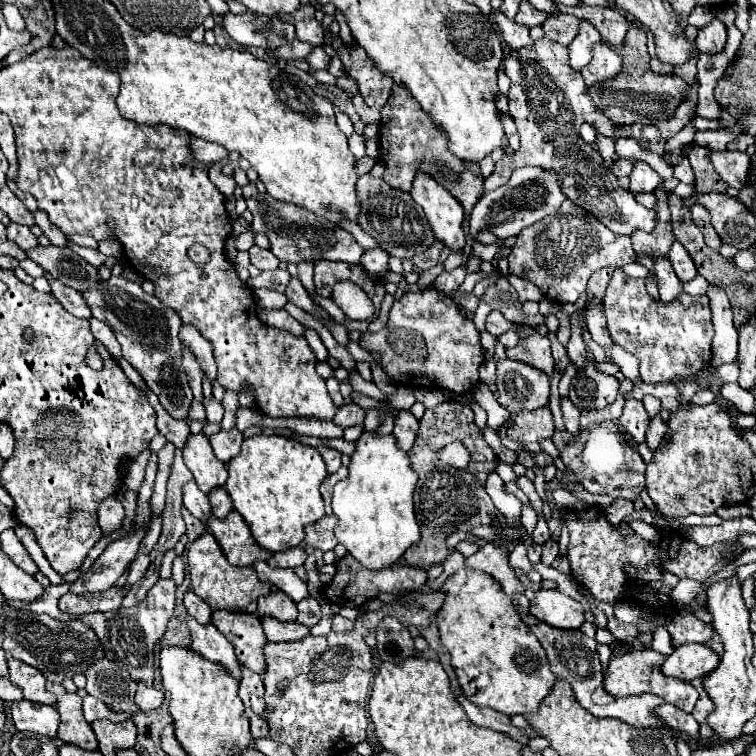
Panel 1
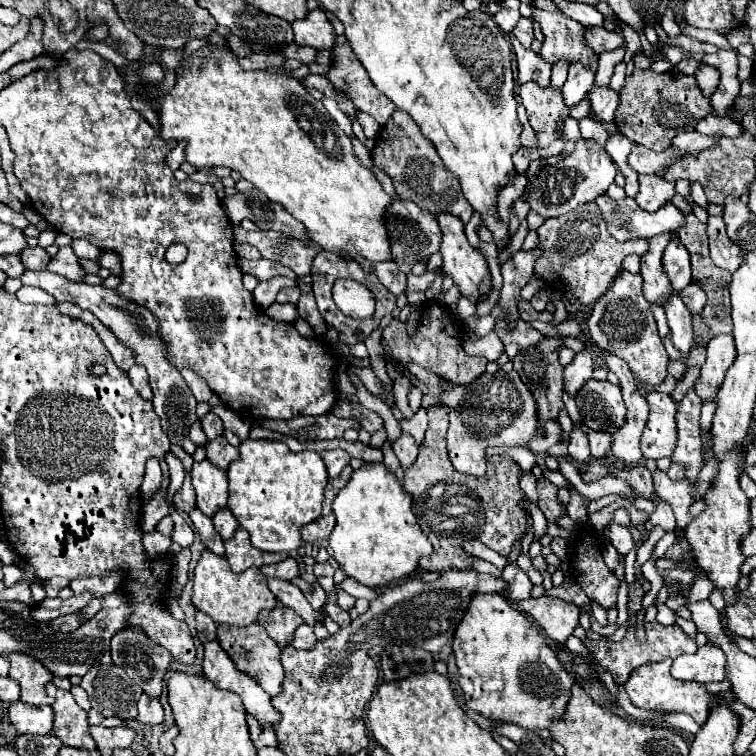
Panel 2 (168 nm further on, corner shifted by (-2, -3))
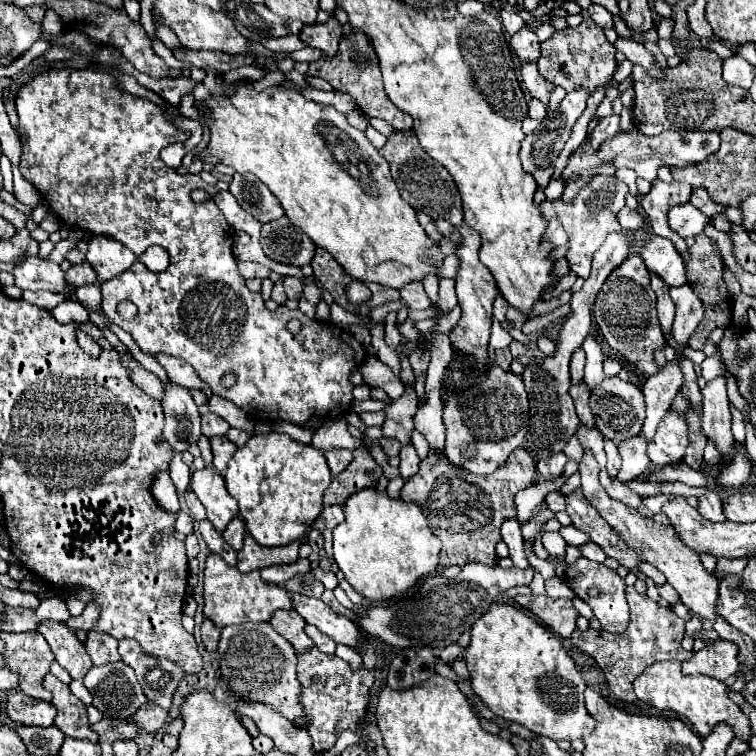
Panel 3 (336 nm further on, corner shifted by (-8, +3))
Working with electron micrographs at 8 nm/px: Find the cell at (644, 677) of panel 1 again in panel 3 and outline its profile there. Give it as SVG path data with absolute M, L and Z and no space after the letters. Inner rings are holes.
M662 661L646 667L646 671L638 675L638 679L634 681L634 691L636 691L636 697L646 705L652 705L656 709L670 709L686 717L700 737L708 737L710 731L720 723L730 725L734 731L734 737L746 743L752 735L750 721L740 711L740 707L728 697L728 687L722 681L706 675L684 675L680 671L678 661Z

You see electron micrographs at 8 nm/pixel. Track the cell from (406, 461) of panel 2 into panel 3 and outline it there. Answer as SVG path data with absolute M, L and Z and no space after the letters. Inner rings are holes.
M406 445L406 447L402 447L400 449L400 475L404 477L404 479L410 479L416 471L418 471L418 465L420 465L420 459L418 459L418 455L416 455L416 449L412 447L412 445Z

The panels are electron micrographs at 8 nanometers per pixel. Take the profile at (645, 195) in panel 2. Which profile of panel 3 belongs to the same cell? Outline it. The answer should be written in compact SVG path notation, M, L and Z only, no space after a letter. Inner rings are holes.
M656 179L650 193L642 197L642 209L644 209L644 215L648 219L652 233L670 239L674 243L676 251L680 253L680 257L684 259L684 263L690 261L690 251L688 251L686 241L670 229L668 211L676 205L688 203L690 195L692 195L692 187L688 183L678 183L678 181L664 183L664 181Z

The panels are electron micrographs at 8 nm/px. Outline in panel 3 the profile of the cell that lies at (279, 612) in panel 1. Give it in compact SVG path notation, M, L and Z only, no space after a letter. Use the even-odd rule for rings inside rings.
M288 609L288 611L276 611L270 619L270 625L284 637L292 643L292 647L296 649L296 653L304 653L308 649L314 647L314 641L310 641L306 635L304 635L304 619L294 611L294 609Z

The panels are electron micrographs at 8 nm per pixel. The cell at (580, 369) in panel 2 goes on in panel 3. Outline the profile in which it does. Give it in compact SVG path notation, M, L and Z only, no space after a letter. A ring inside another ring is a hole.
M580 383L578 387L570 387L570 395L574 399L574 407L576 407L576 413L582 421L582 425L586 427L594 427L594 415L590 411L590 405L588 405L588 399L590 399L590 391L584 383Z

